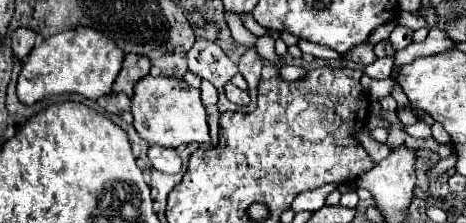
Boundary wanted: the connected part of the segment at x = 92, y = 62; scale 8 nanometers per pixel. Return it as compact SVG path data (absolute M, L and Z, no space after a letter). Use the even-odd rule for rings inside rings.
M75 27L61 31L43 39L41 45L33 47L29 57L23 59L23 69L17 81L17 95L25 105L33 105L59 93L79 93L87 99L99 99L101 95L111 93L113 81L121 71L123 57L125 53L117 49L117 43L103 33L97 33L97 29Z

